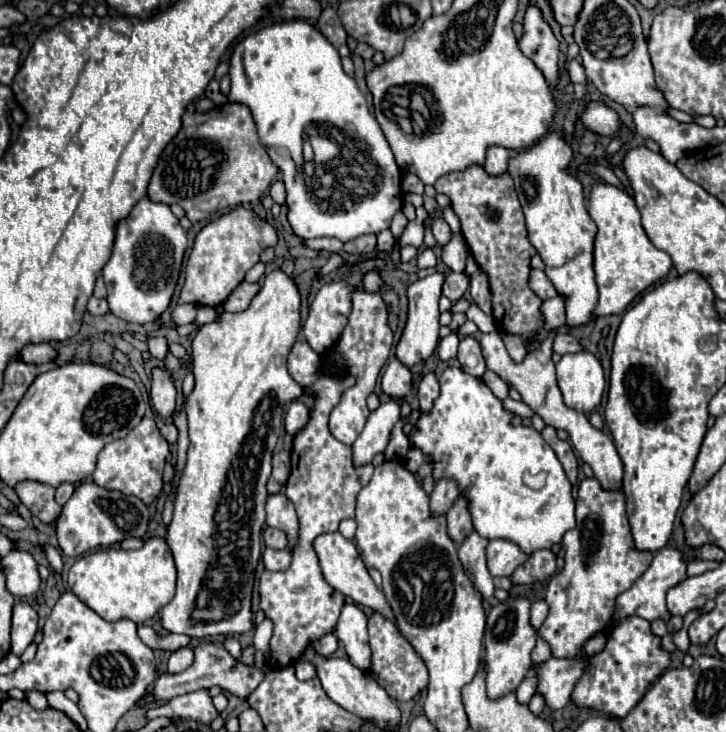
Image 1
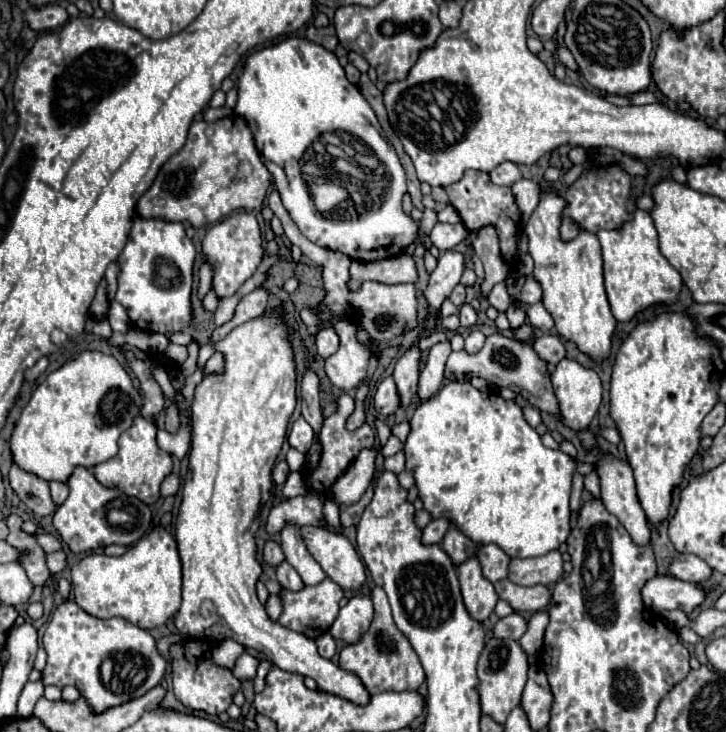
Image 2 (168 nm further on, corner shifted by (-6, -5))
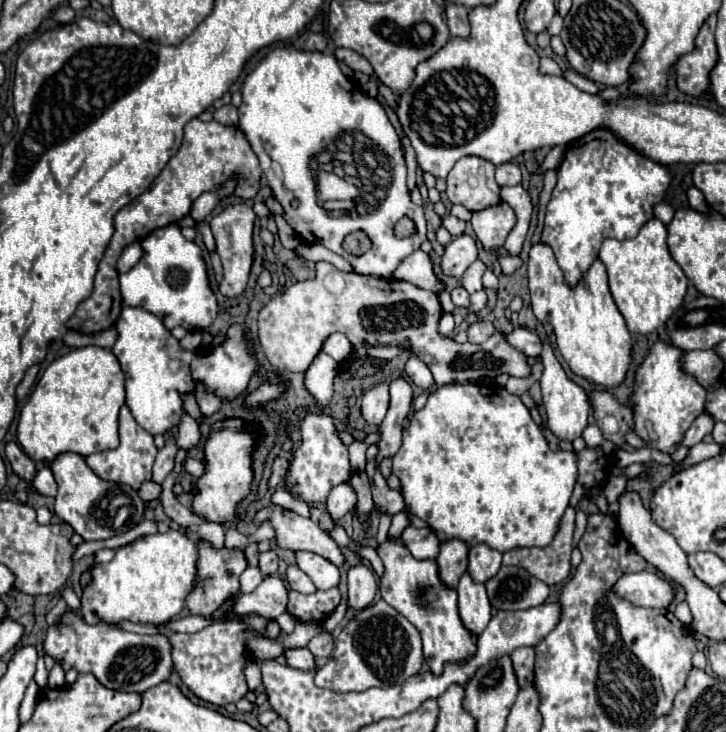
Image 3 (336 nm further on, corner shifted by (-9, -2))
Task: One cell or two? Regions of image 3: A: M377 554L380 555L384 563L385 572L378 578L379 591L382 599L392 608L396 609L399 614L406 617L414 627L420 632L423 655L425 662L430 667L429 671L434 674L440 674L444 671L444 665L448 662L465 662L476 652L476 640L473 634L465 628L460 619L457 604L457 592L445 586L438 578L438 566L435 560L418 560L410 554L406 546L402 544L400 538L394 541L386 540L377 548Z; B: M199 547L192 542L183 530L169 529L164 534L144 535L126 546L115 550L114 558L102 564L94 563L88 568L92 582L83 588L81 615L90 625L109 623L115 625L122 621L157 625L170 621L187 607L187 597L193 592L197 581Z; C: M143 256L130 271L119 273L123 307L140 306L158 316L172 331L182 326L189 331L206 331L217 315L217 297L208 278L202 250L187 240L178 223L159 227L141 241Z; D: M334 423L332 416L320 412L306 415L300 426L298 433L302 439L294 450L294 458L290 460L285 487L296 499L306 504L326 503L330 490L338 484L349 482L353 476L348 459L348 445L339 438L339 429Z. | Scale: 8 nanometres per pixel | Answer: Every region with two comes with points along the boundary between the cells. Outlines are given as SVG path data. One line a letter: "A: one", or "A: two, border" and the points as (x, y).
A: one
B: one
C: one
D: one

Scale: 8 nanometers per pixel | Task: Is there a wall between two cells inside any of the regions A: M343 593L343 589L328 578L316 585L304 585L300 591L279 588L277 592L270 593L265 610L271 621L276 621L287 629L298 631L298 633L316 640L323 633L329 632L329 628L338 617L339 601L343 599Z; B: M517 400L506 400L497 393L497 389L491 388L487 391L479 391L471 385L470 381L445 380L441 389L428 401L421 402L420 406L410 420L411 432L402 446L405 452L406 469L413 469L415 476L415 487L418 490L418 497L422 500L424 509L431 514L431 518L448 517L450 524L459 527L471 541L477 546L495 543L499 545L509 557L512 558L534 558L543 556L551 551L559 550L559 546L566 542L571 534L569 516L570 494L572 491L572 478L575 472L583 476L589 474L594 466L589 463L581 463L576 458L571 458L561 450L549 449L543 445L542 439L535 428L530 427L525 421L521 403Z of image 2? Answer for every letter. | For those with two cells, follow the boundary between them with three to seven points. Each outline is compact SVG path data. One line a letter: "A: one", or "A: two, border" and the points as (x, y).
A: two, border (277, 592), (281, 602), (281, 612), (277, 619), (278, 621)
B: one

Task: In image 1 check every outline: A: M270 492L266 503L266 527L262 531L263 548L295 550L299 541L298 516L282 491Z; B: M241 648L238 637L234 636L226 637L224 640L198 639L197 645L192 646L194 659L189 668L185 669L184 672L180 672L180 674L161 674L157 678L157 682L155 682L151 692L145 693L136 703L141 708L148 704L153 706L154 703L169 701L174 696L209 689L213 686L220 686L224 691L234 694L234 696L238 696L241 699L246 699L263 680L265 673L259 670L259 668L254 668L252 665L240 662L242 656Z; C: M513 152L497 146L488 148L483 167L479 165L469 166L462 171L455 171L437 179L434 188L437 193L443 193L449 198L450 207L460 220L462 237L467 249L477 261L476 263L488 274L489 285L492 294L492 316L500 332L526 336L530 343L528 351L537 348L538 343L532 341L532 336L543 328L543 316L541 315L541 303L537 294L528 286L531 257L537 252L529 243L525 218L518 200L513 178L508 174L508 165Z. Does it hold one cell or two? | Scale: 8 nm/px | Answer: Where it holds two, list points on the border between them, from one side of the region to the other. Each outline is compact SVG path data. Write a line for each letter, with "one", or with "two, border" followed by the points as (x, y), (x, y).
A: two, border (266, 526), (280, 529), (286, 536), (288, 547)
B: two, border (222, 640), (221, 643), (224, 647), (235, 658), (239, 659)
C: two, border (483, 167), (489, 175), (507, 173)

